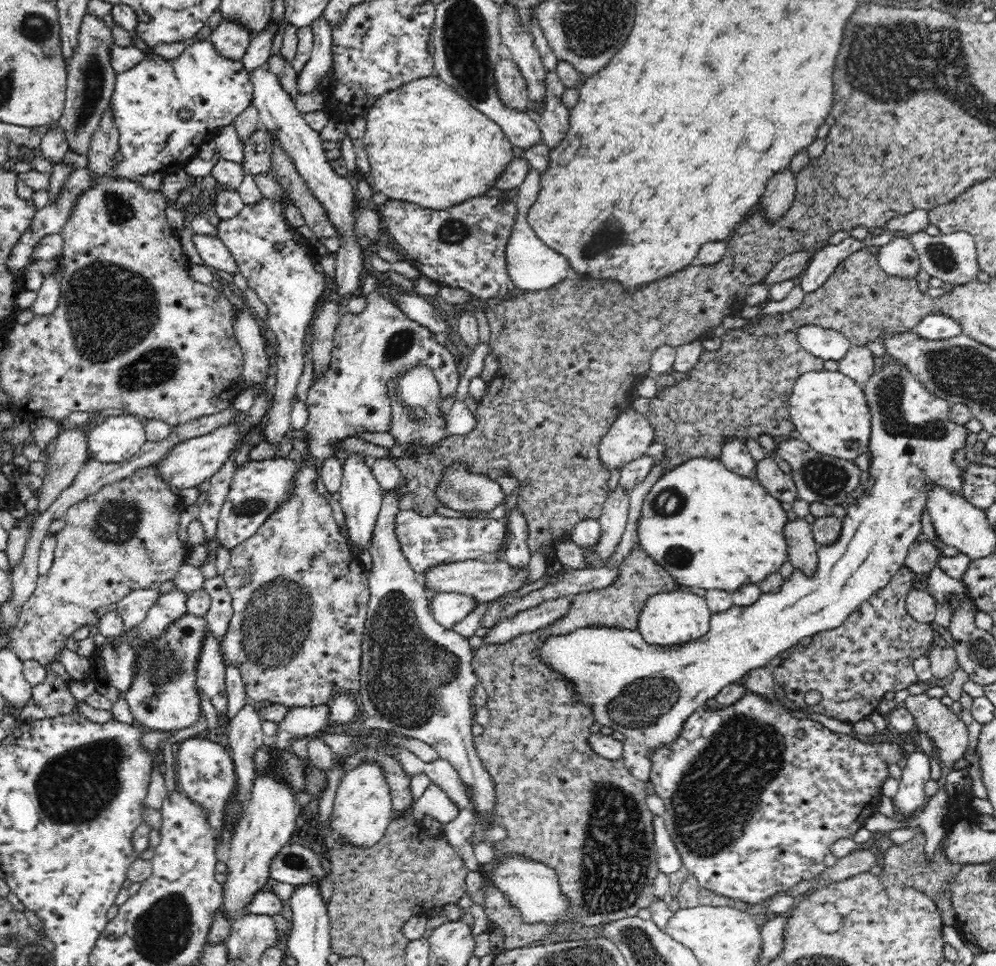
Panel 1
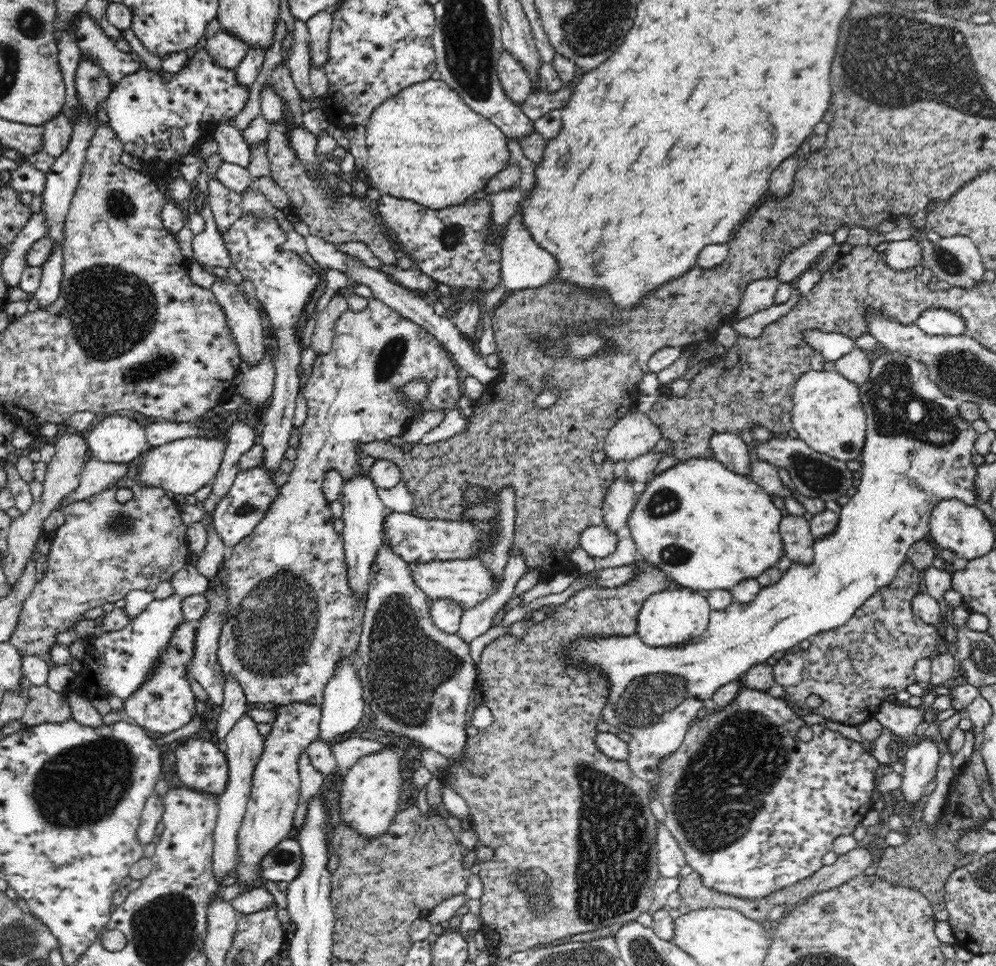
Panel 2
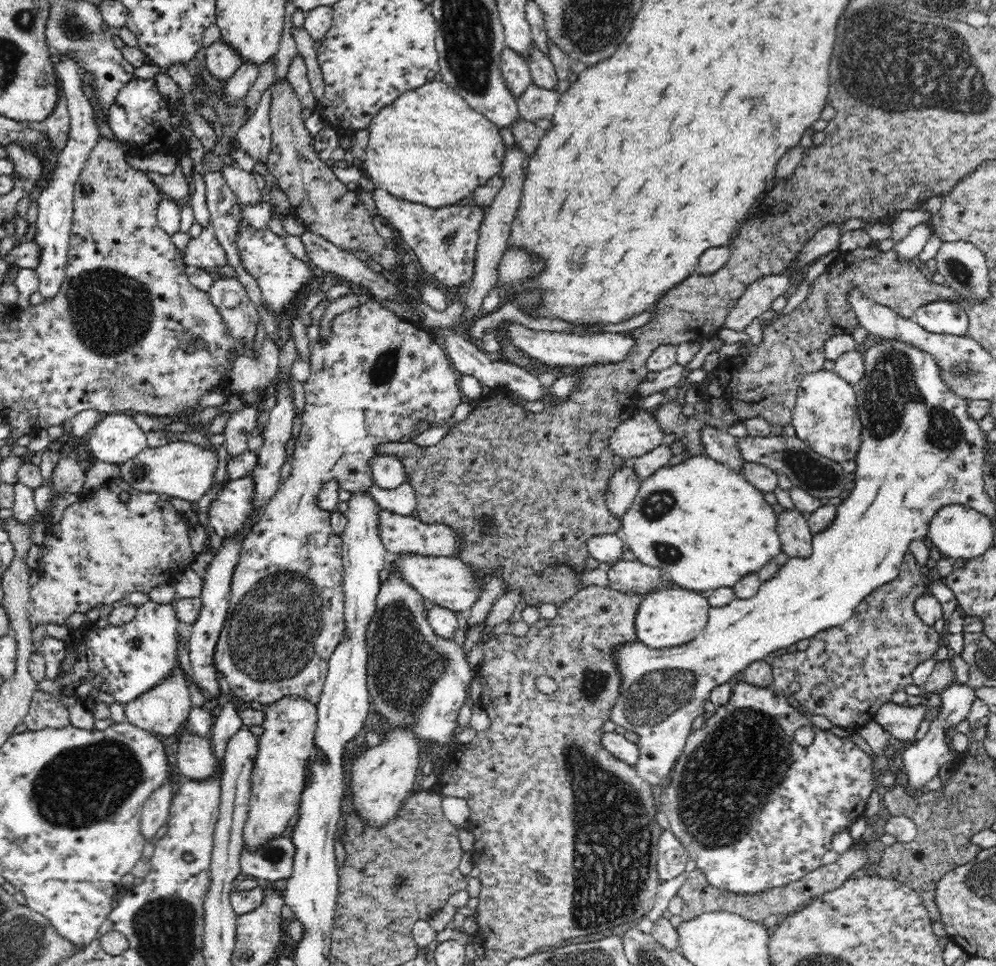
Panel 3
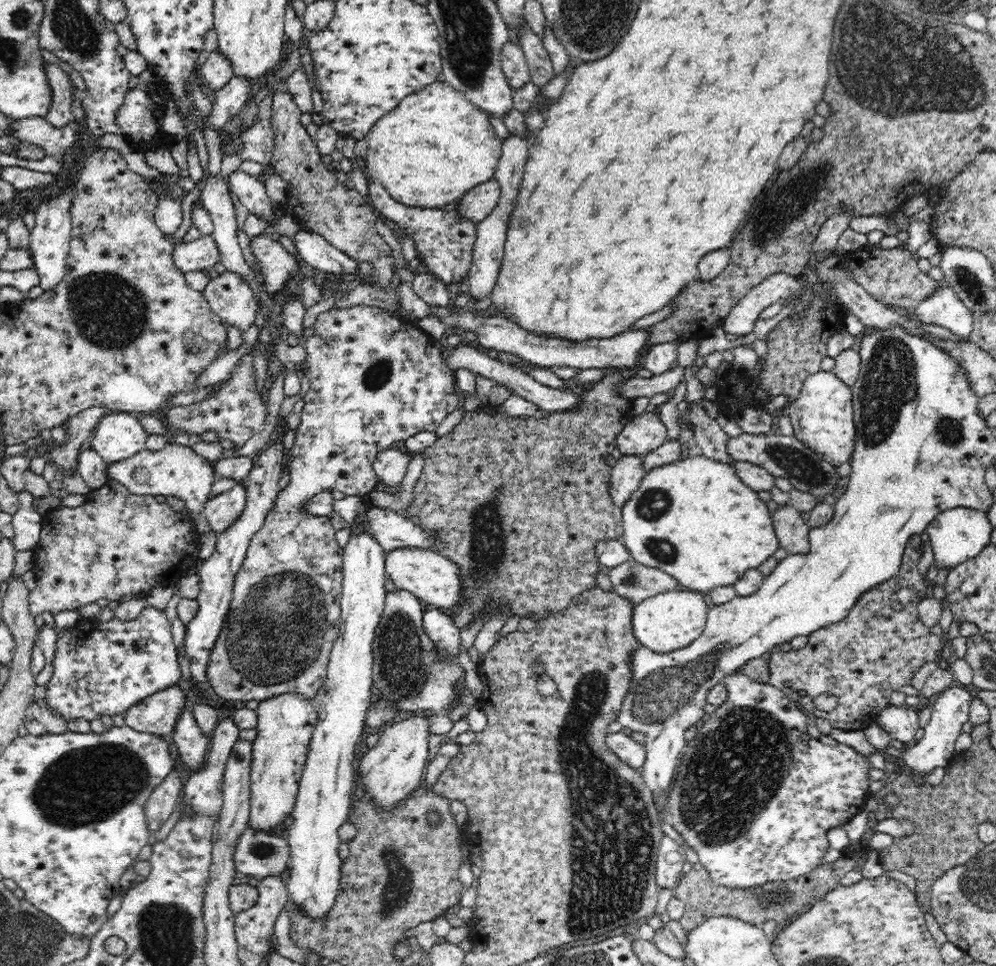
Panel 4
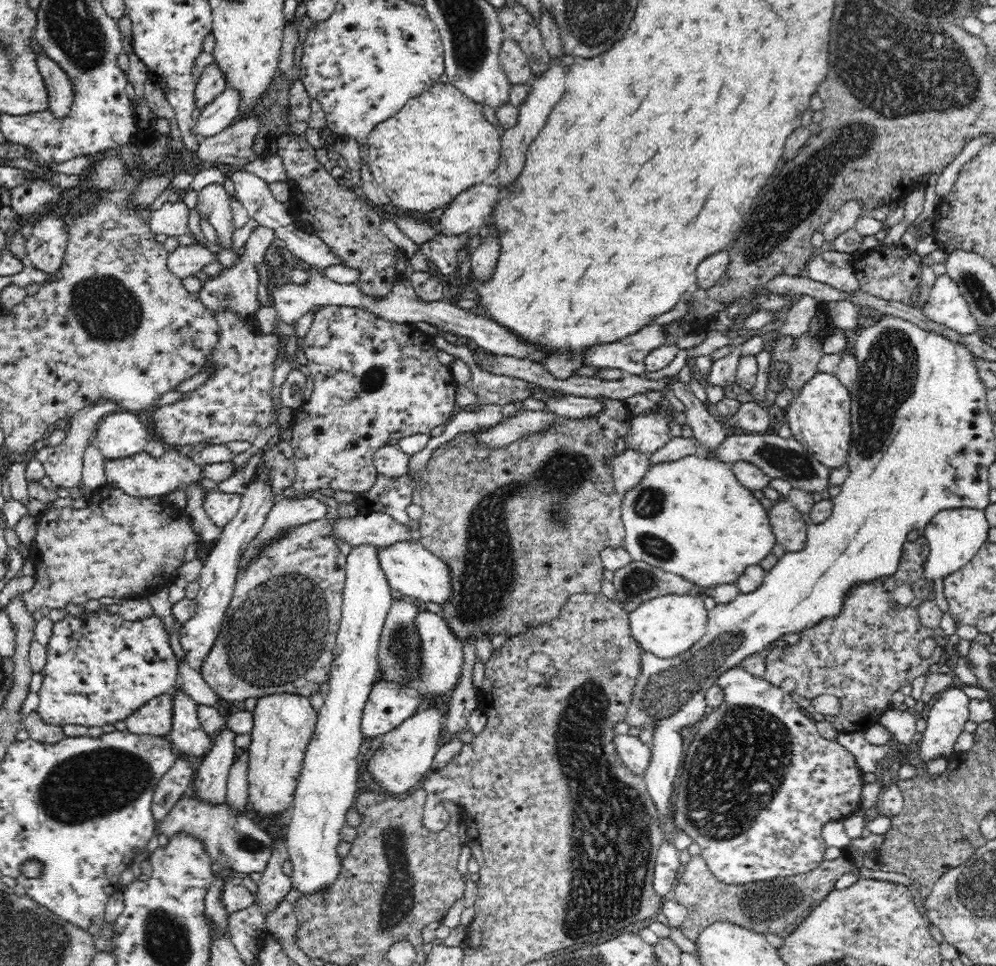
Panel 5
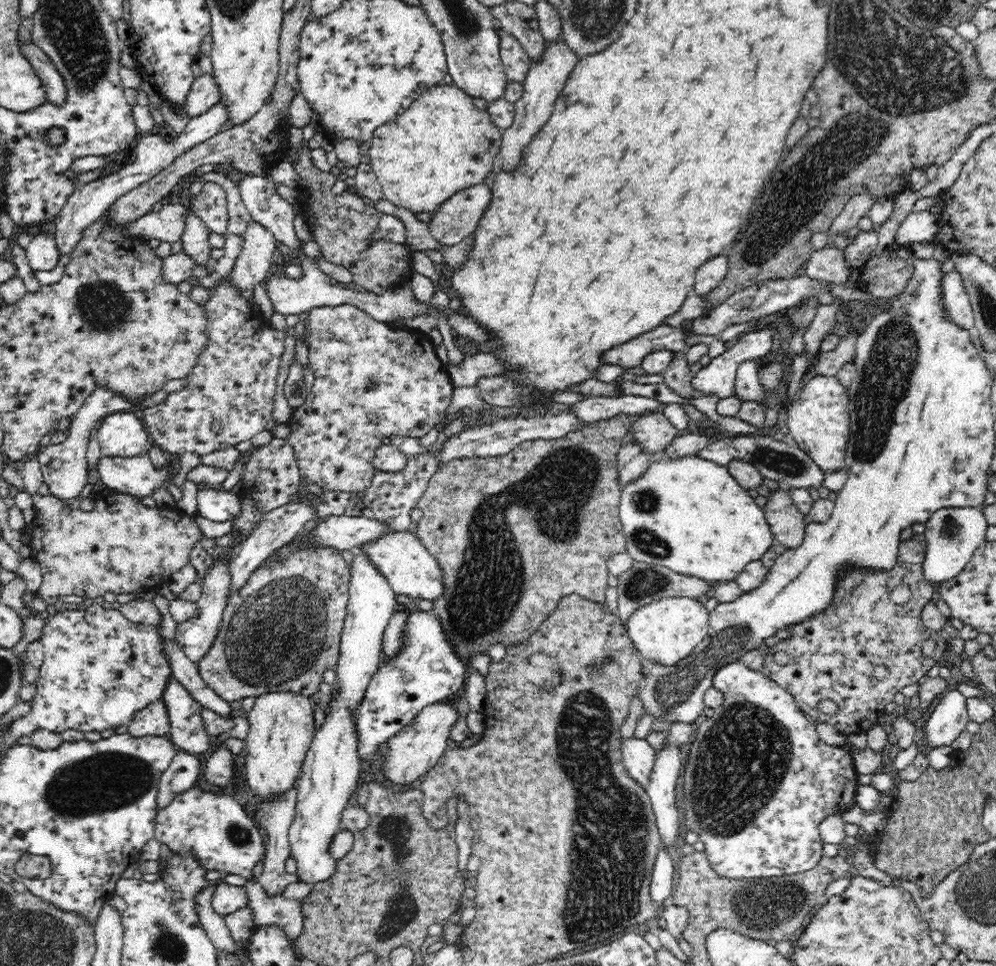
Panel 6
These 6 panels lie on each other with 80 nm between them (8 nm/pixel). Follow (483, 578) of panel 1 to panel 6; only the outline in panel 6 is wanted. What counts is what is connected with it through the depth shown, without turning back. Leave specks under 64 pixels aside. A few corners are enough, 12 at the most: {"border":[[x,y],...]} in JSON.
{"border":[[410,531],[364,544],[397,595],[434,600],[440,565]]}

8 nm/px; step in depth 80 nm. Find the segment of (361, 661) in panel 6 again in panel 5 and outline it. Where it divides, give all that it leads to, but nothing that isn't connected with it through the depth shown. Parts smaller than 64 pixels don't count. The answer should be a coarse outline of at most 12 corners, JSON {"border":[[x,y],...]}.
{"border":[[346,559],[330,685],[284,836],[303,895],[338,876],[392,588]]}

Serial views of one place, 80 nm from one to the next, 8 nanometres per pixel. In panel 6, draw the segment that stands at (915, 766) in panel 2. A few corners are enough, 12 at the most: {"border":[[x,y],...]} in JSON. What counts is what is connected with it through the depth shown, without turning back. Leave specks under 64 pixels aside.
{"border":[[946,691],[924,726],[926,742],[950,745],[966,730],[967,699]]}

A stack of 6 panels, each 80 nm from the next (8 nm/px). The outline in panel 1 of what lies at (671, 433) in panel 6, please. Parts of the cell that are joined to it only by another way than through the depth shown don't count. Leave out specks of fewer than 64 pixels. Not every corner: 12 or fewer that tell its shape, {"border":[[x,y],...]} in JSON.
{"border":[[633,408],[620,414],[600,442],[599,460],[622,469],[644,456],[656,430]]}

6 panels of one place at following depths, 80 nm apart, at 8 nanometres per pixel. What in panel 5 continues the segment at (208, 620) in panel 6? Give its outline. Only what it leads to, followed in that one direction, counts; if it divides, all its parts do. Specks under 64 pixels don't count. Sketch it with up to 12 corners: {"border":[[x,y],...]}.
{"border":[[263,468],[203,562],[197,611],[177,631],[200,670],[233,595],[244,550],[273,506]]}

